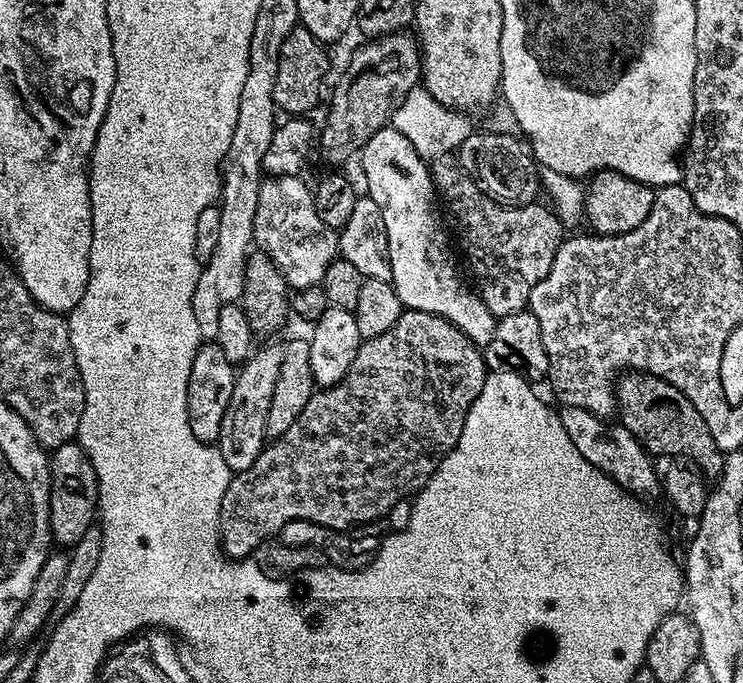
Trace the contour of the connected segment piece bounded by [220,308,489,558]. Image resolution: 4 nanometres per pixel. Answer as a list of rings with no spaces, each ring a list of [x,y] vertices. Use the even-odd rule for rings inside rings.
[[[413,308],[405,310],[398,318],[398,322],[394,322],[394,326],[386,330],[386,334],[361,343],[358,354],[354,354],[354,362],[350,362],[350,370],[346,370],[346,374],[337,384],[313,392],[310,402],[302,406],[302,414],[298,414],[290,430],[265,443],[262,454],[254,458],[253,464],[248,469],[233,475],[230,486],[226,486],[226,494],[222,494],[220,507],[220,543],[224,555],[229,558],[251,557],[259,544],[279,537],[282,526],[295,520],[314,522],[318,526],[332,528],[336,532],[346,532],[357,526],[372,526],[375,520],[383,521],[396,502],[415,497],[416,493],[426,486],[434,470],[438,470],[440,459],[447,456],[448,451],[456,445],[462,434],[462,426],[466,422],[466,414],[470,406],[474,406],[474,398],[478,398],[488,374],[489,369],[485,365],[483,351],[473,340],[466,338],[466,334],[458,330],[458,326],[446,322],[446,318],[438,314],[426,314]]]

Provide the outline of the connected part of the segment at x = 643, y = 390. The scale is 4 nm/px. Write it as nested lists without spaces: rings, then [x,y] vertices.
[[[628,370],[615,381],[614,399],[619,423],[630,430],[630,434],[634,434],[636,441],[653,457],[681,456],[692,461],[705,477],[722,475],[725,453],[720,451],[718,442],[714,442],[714,434],[710,434],[710,426],[706,426],[706,418],[698,414],[698,406],[694,406],[678,386],[657,376]]]

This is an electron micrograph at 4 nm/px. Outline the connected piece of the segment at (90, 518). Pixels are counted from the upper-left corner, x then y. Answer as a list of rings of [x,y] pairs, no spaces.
[[[78,442],[63,444],[50,452],[50,530],[52,543],[61,549],[70,550],[82,538],[82,534],[98,520],[96,499],[98,478],[86,450]]]

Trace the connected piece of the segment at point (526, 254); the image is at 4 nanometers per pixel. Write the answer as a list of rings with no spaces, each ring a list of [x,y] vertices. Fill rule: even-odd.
[[[451,155],[436,157],[431,161],[430,171],[437,197],[443,207],[444,204],[448,207],[456,223],[454,236],[460,239],[459,251],[462,256],[464,251],[472,267],[471,279],[482,302],[486,302],[486,310],[497,318],[525,311],[534,286],[538,286],[546,274],[550,274],[554,254],[566,238],[565,225],[551,207],[543,208],[540,202],[533,202],[525,208],[502,206],[494,202]]]

